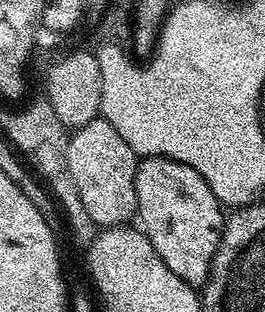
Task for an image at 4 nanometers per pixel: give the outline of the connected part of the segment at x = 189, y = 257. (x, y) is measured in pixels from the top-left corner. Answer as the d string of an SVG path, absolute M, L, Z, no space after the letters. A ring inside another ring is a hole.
M145 156L135 169L137 190L137 213L141 231L149 238L153 250L186 284L201 286L211 274L213 254L221 242L224 205L209 190L209 182L193 170L176 160L164 156Z

